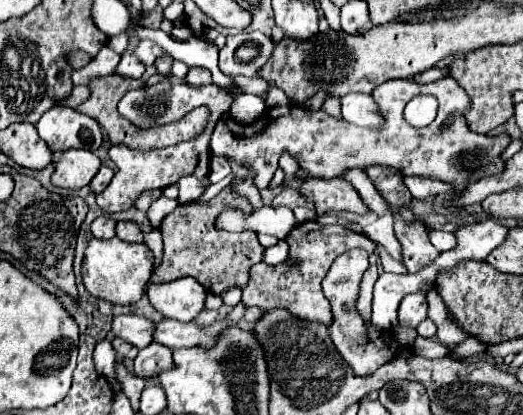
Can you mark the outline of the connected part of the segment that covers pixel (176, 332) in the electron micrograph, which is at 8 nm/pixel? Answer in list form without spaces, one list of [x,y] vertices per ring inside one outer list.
[[[238,303],[238,305],[230,311],[230,315],[228,315],[226,319],[216,321],[216,323],[212,323],[210,327],[206,327],[206,329],[200,329],[200,327],[196,327],[194,323],[180,323],[180,321],[174,321],[174,319],[164,319],[164,321],[156,323],[152,337],[154,337],[156,343],[166,345],[166,347],[170,347],[170,349],[194,347],[194,345],[212,347],[214,341],[216,341],[216,337],[218,337],[218,333],[220,333],[224,327],[228,327],[228,325],[240,321],[240,319],[244,317],[244,313],[246,313],[246,305],[244,305],[244,303]]]

